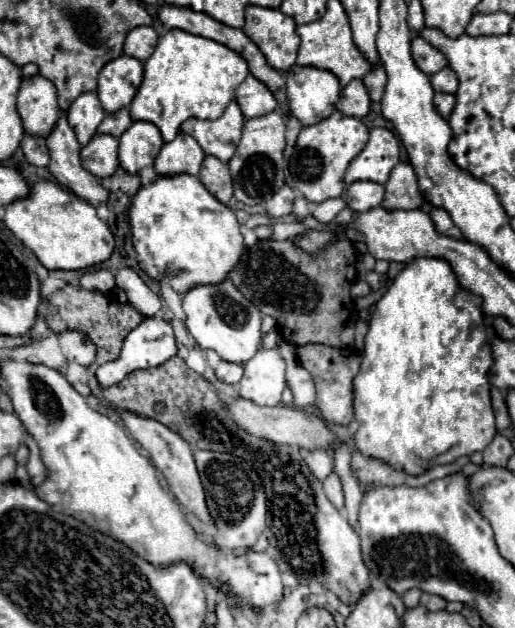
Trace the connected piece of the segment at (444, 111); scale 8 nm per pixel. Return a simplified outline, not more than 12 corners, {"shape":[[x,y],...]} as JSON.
{"shape":[[439,92],[435,94],[435,106],[447,120],[455,96]]}

